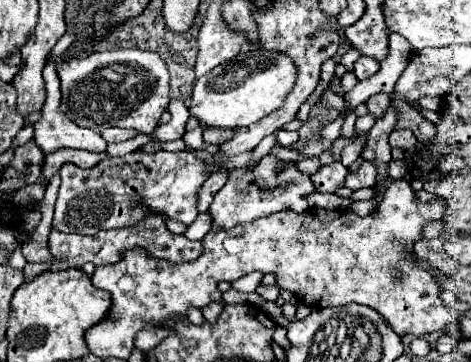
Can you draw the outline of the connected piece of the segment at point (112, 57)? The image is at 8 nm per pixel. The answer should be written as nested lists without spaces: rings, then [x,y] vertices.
[[[126,48],[94,52],[56,64],[62,88],[62,112],[82,128],[102,132],[106,128],[128,128],[152,134],[170,104],[170,74],[166,62],[150,50]]]

